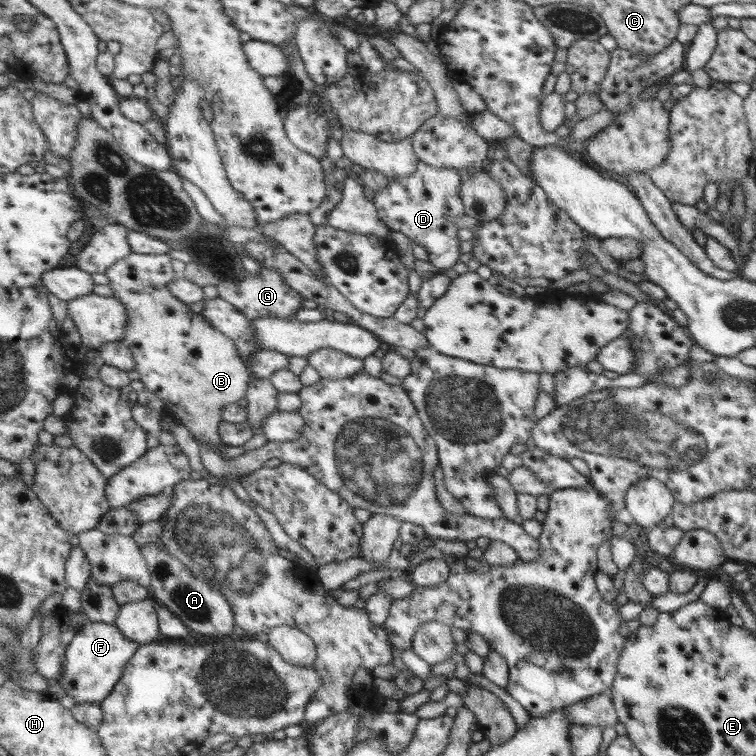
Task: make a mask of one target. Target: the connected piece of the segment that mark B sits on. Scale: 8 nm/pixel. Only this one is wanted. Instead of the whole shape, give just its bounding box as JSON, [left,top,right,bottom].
[106,252,254,451]

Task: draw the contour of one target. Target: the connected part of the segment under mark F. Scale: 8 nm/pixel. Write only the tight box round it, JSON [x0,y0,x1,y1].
[58,622,141,705]

